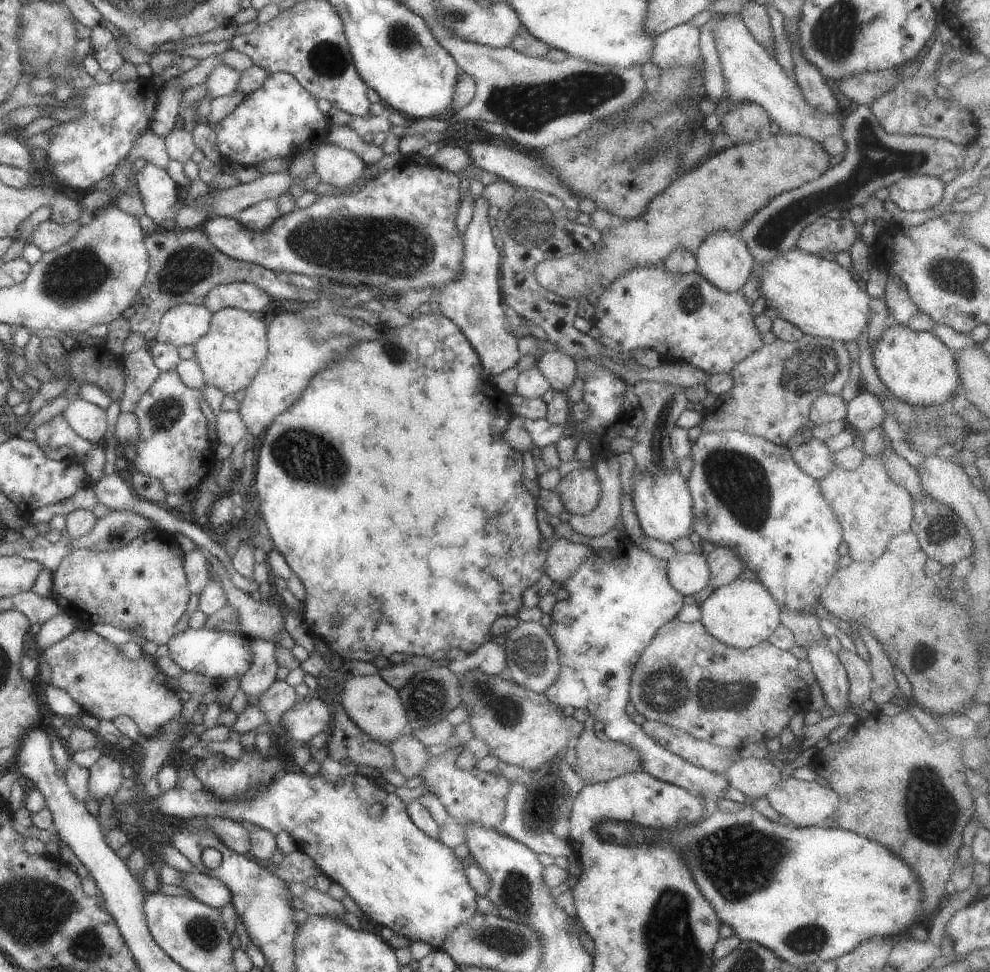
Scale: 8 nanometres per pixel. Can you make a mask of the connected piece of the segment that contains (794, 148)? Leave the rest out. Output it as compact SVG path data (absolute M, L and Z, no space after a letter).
M781 132L769 138L733 144L716 153L675 178L661 194L649 200L649 204L637 218L625 220L621 224L615 222L609 230L600 232L601 250L593 250L590 255L571 253L537 262L531 270L534 281L552 295L562 298L586 298L592 303L603 292L603 288L611 284L611 280L615 280L633 266L655 266L662 263L665 256L679 246L694 254L701 240L707 236L707 232L714 229L735 233L755 212L763 210L763 207L779 194L825 174L830 160L829 154L823 150L822 144L818 141Z

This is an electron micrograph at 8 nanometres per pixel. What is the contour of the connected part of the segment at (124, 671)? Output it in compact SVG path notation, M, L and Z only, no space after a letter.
M87 626L73 630L62 640L41 650L40 660L51 670L49 684L63 690L75 700L82 713L98 719L112 720L118 716L131 719L140 738L156 735L163 724L180 716L184 702L169 686L156 684L153 677L160 672L155 657L142 654L135 660L124 658L117 645L91 632Z

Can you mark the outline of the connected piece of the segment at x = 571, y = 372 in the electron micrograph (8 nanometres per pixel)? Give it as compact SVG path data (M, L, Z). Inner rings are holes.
M558 351L543 352L535 360L535 366L543 374L543 378L549 382L551 390L567 392L573 386L575 374L581 372L579 368L575 367L575 362L567 354Z

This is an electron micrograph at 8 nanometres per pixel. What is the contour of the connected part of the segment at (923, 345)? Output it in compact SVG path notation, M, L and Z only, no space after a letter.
M888 323L879 340L873 344L871 359L873 368L888 393L909 406L948 407L950 400L959 392L960 381L954 364L954 352L929 331L914 332L906 325Z

